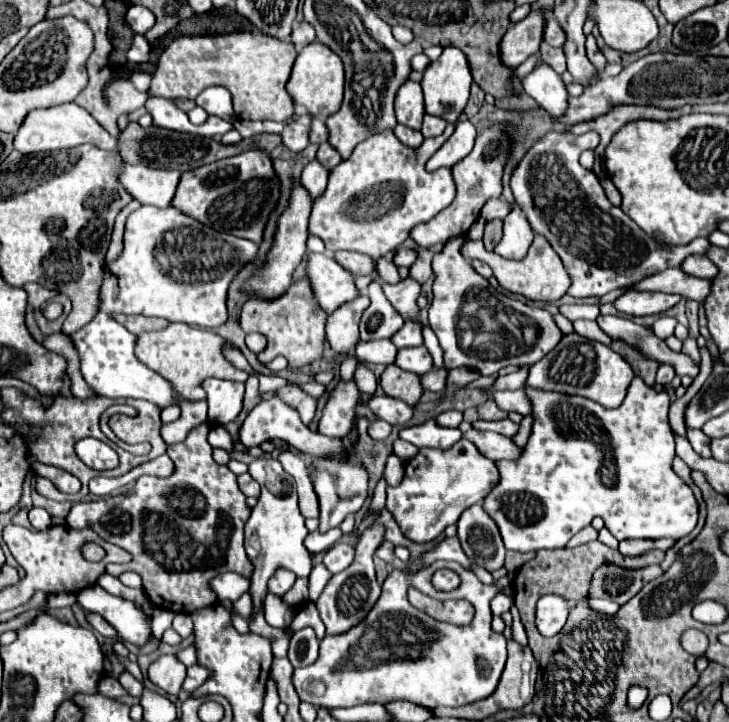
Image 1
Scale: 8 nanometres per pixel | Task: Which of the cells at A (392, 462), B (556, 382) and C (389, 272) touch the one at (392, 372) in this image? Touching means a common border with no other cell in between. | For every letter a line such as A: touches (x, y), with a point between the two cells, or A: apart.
A: apart
B: apart
C: apart

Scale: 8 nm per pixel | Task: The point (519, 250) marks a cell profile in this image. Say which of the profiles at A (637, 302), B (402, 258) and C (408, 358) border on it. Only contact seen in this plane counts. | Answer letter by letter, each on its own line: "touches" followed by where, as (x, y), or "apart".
A: apart
B: apart
C: apart

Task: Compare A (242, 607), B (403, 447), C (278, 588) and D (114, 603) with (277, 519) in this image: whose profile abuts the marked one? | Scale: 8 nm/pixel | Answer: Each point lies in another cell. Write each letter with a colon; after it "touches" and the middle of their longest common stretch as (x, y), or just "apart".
A: touches (252, 600)
B: apart
C: touches (275, 571)
D: apart

